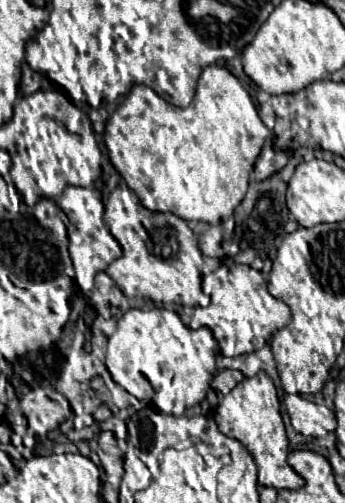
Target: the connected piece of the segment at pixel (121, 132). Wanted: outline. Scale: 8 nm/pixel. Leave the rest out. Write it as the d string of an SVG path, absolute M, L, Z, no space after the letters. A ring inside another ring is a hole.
M211 65L211 67L205 67L201 77L199 77L199 85L196 88L196 94L193 98L193 103L187 107L187 109L181 109L181 107L175 107L175 105L169 105L167 101L163 101L151 87L145 87L145 85L133 85L131 89L131 99L127 95L127 99L115 109L115 119L111 115L110 119L106 123L105 127L105 145L107 145L107 151L111 163L115 165L115 169L121 173L121 177L127 181L127 185L139 195L139 199L142 205L150 211L171 211L175 213L177 217L185 219L185 221L205 221L205 223L211 223L211 225L217 225L221 221L225 221L225 217L229 219L233 215L233 209L241 203L241 199L245 197L245 191L247 191L247 183L249 183L249 173L253 171L253 165L261 153L261 147L265 143L265 137L269 135L269 129L263 125L263 121L259 119L257 115L257 109L249 97L249 93L243 89L243 85L225 69L225 67L217 67L217 65Z

